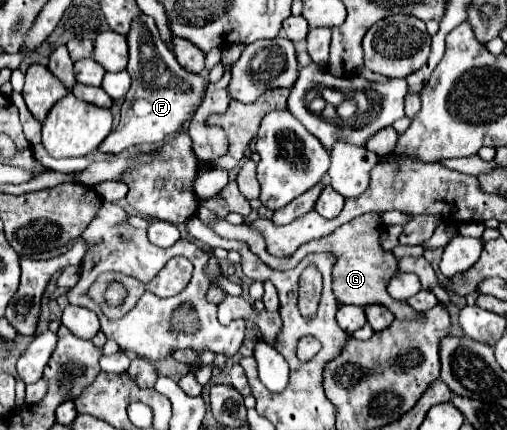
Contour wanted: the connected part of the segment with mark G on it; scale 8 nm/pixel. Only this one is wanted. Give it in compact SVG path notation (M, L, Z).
M365 213L361 217L355 217L353 221L341 225L339 229L333 231L333 235L329 237L321 237L317 241L309 241L305 245L301 245L293 255L285 257L285 259L279 259L271 253L267 253L267 247L265 247L265 241L263 237L245 227L245 225L231 225L227 221L221 221L221 219L215 219L211 221L211 229L219 235L219 237L225 237L225 239L237 239L237 241L245 241L251 251L271 269L277 269L277 271L291 271L297 267L297 263L311 251L333 251L335 257L337 257L337 263L335 263L335 297L339 303L347 303L347 305L359 305L359 307L365 307L365 305L371 305L371 303L379 303L379 305L385 305L397 319L417 319L419 313L415 313L415 309L409 309L407 303L399 303L395 301L389 293L387 293L387 283L389 279L397 273L397 259L391 251L385 251L381 247L381 231L383 231L383 219L381 219L383 213Z

